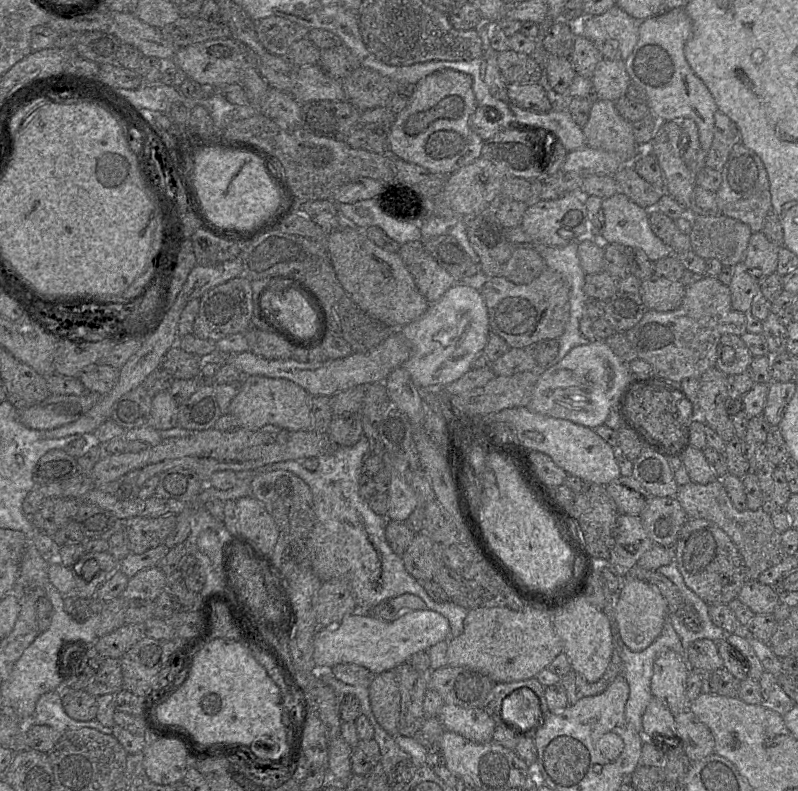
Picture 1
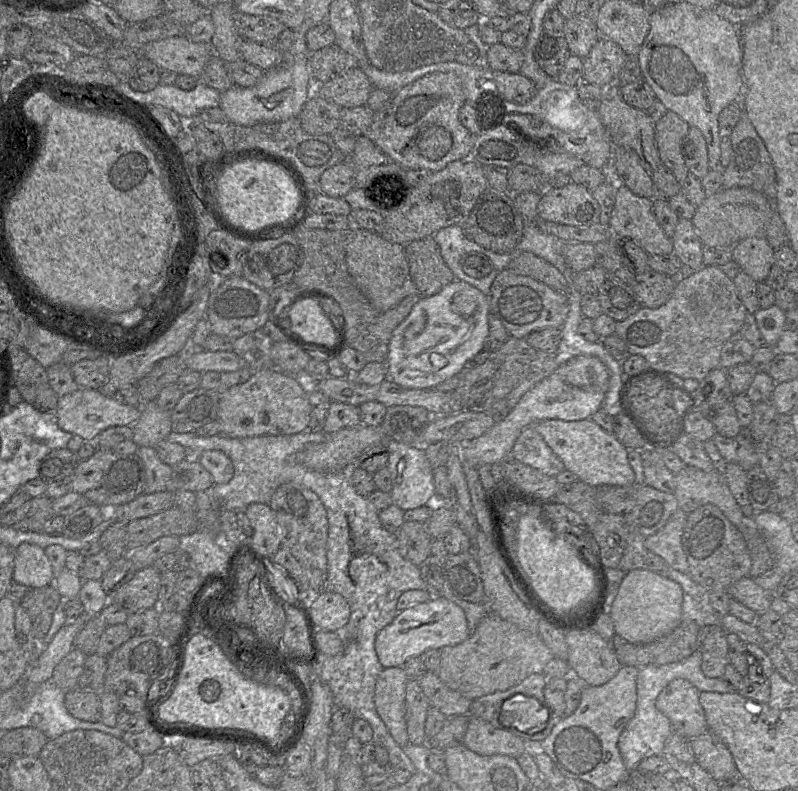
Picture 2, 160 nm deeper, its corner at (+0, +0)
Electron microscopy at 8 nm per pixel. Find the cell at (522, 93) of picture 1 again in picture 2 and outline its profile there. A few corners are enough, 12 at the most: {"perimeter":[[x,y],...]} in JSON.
{"perimeter":[[491,71],[496,93],[516,104],[532,99],[535,84],[520,73]]}

